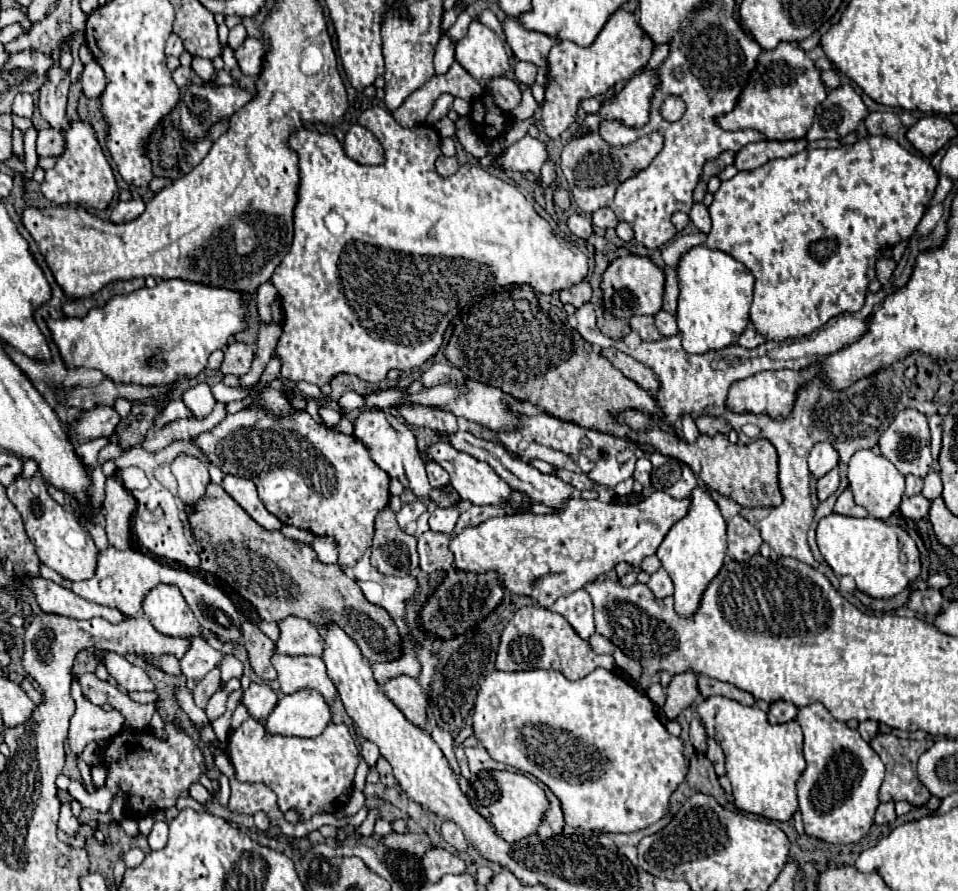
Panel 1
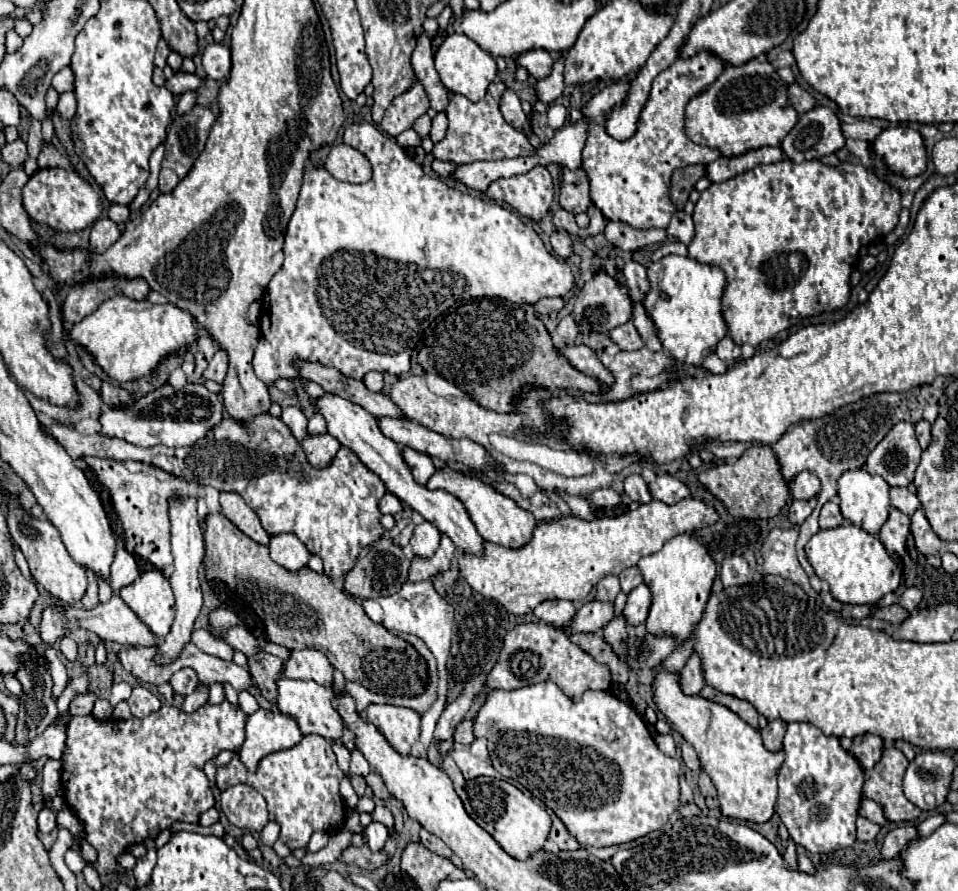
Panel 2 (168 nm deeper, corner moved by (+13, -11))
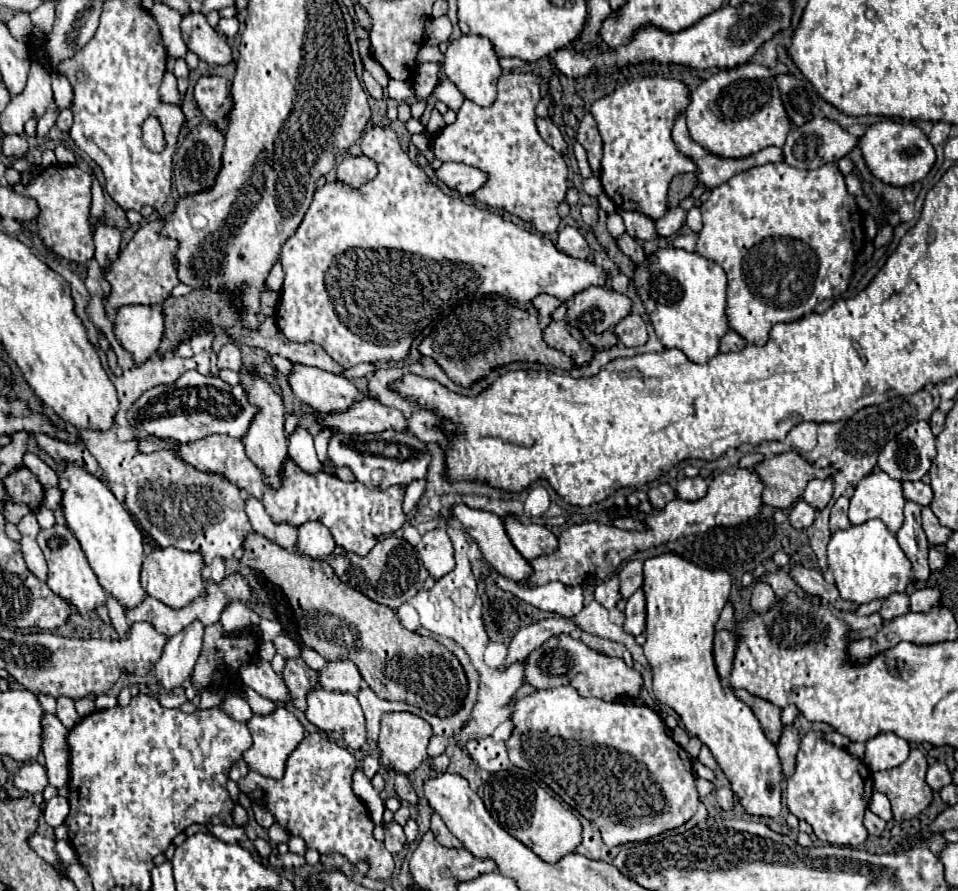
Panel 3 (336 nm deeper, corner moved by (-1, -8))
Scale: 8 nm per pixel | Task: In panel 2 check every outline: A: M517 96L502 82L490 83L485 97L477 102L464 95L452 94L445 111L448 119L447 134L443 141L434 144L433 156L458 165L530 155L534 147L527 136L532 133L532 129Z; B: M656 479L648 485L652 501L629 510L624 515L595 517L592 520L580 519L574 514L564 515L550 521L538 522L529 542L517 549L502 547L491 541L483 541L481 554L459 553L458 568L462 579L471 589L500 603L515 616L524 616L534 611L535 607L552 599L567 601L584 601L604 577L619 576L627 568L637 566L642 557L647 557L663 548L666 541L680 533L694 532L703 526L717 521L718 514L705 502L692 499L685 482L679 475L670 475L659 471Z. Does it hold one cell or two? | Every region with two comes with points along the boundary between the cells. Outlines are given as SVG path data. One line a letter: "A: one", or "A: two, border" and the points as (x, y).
A: two, border (506, 88), (499, 100), (498, 108), (500, 115), (511, 126), (520, 130), (526, 136)
B: two, border (689, 496), (673, 504), (652, 499)

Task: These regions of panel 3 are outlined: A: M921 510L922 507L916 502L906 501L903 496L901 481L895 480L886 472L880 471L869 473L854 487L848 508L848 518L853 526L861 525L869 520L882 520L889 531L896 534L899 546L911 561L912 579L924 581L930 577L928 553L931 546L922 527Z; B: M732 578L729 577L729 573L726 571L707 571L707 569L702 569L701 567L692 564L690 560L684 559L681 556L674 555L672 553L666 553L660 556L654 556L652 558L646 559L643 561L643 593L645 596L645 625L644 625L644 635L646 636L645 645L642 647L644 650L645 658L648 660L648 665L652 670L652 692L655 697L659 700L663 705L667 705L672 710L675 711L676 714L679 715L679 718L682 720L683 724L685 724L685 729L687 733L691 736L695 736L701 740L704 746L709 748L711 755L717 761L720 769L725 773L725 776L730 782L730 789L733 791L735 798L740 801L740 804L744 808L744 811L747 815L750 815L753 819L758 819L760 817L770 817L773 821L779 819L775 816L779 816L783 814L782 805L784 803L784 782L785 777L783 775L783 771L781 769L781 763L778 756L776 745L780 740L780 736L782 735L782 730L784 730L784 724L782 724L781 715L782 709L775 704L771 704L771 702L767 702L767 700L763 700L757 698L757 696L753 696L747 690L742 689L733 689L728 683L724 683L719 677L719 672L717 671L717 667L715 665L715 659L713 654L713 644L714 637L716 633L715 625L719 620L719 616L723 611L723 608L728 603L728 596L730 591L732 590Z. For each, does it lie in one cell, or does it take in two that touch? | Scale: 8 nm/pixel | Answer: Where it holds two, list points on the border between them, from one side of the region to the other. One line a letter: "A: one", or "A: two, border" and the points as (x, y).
A: two, border (906, 501), (903, 506), (903, 520), (896, 533)
B: two, border (733, 689), (732, 691), (750, 709), (760, 724), (764, 735), (775, 745)

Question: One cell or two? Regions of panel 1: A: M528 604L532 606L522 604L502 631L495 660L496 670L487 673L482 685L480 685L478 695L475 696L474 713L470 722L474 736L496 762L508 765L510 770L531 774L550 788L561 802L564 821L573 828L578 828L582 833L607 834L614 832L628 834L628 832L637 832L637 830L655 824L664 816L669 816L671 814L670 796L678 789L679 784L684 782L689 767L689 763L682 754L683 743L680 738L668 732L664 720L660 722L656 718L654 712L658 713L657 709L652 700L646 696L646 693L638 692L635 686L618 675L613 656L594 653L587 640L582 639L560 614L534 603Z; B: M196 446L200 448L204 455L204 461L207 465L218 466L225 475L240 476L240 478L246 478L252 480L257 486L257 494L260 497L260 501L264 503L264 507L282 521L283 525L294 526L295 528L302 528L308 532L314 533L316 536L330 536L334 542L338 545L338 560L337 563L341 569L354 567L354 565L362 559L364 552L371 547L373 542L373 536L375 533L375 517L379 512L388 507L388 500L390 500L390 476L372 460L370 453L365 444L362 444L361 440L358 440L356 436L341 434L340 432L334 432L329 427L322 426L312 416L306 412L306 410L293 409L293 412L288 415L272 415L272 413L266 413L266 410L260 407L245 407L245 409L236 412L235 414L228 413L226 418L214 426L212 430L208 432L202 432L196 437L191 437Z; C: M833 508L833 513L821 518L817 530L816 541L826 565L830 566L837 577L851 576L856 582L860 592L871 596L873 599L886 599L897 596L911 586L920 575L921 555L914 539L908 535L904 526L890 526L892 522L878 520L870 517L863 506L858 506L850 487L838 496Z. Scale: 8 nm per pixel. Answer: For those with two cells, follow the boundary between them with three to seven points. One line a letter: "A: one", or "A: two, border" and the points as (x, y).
A: two, border (496, 670), (557, 669), (568, 679), (578, 679), (596, 667), (604, 667), (615, 671)
B: one
C: two, border (833, 513), (858, 517), (868, 516)

